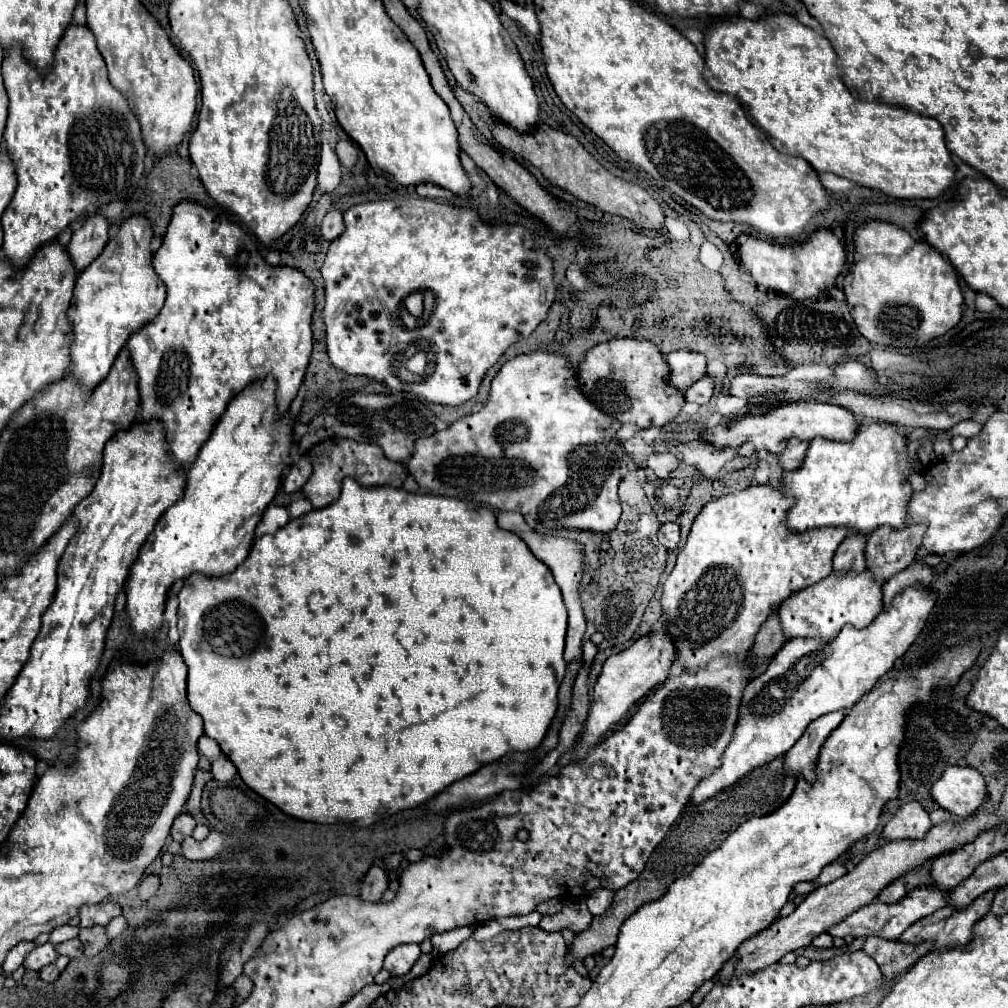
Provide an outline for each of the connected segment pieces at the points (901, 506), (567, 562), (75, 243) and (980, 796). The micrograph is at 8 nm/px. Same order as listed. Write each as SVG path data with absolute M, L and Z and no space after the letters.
M863 424L857 430L857 436L851 442L829 442L821 438L813 438L809 442L803 464L797 470L785 472L781 476L781 492L793 496L795 504L787 510L787 530L791 532L807 532L813 528L847 528L849 534L869 536L879 526L891 526L893 530L901 530L905 526L905 510L907 502L913 494L907 476L909 476L909 458L905 454L905 436L895 432L893 424Z
M497 512L497 526L501 530L509 530L515 532L521 540L525 540L525 544L529 546L529 550L549 566L549 570L555 576L555 582L559 584L561 592L563 592L563 600L569 612L569 628L567 628L567 646L565 646L565 660L567 664L575 658L581 658L581 638L585 634L585 616L583 616L583 608L577 596L577 586L581 580L581 570L583 570L583 560L581 560L581 548L577 546L577 542L569 540L569 538L555 538L555 536L541 536L535 530L531 530L523 516L517 512Z
M101 214L89 216L85 224L73 232L67 252L71 256L77 274L83 272L101 254L101 250L109 240L107 232L109 232L109 224Z
M949 766L929 792L943 810L957 818L973 814L987 798L983 776L969 766Z

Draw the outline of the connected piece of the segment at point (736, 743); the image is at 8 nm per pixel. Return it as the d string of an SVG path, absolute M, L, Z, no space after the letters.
M909 588L897 594L891 608L881 612L863 630L845 626L837 638L827 644L813 638L795 638L793 642L787 642L775 654L765 674L753 678L743 690L735 734L723 752L721 766L713 770L713 774L701 778L677 822L681 822L681 818L685 818L685 814L689 814L699 802L709 800L717 796L717 792L733 786L733 782L739 782L749 770L787 754L815 718L855 706L861 696L865 696L877 680L893 668L893 662L907 652L923 630L933 604L933 592L927 588Z

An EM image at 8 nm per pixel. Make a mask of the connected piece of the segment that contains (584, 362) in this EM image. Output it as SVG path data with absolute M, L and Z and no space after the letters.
M619 338L591 348L579 362L577 380L581 392L599 410L615 416L621 424L637 424L639 428L663 428L671 424L685 404L681 392L669 384L669 366L663 354L649 340Z

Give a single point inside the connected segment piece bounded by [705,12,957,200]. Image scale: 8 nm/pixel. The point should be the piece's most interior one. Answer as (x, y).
(787, 77)

